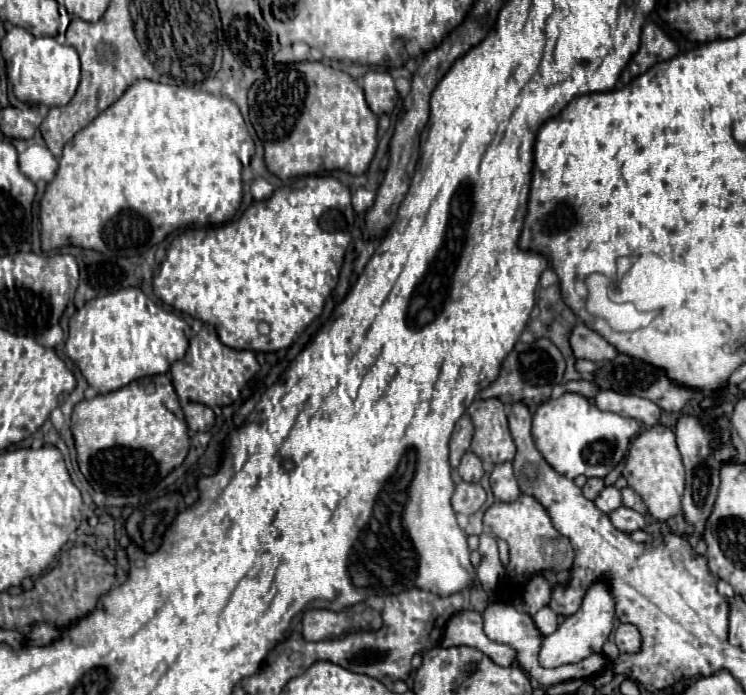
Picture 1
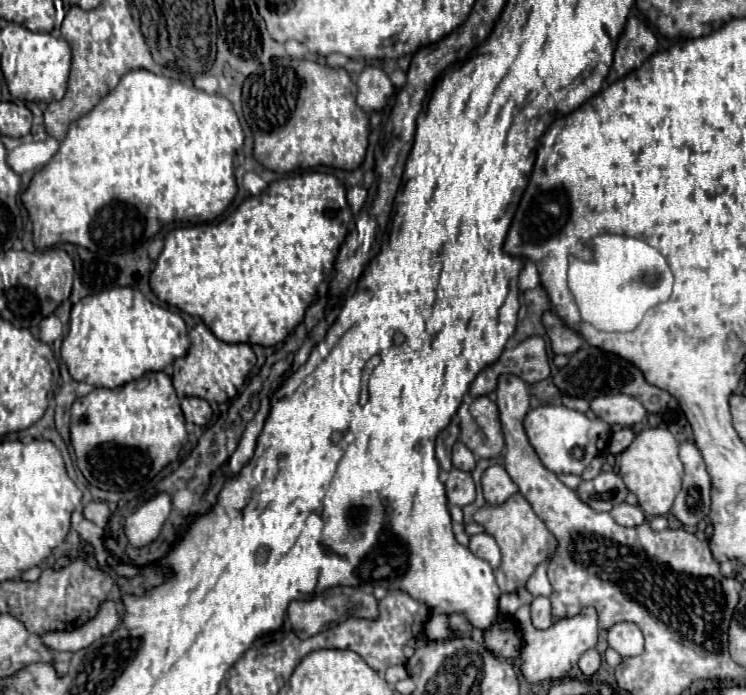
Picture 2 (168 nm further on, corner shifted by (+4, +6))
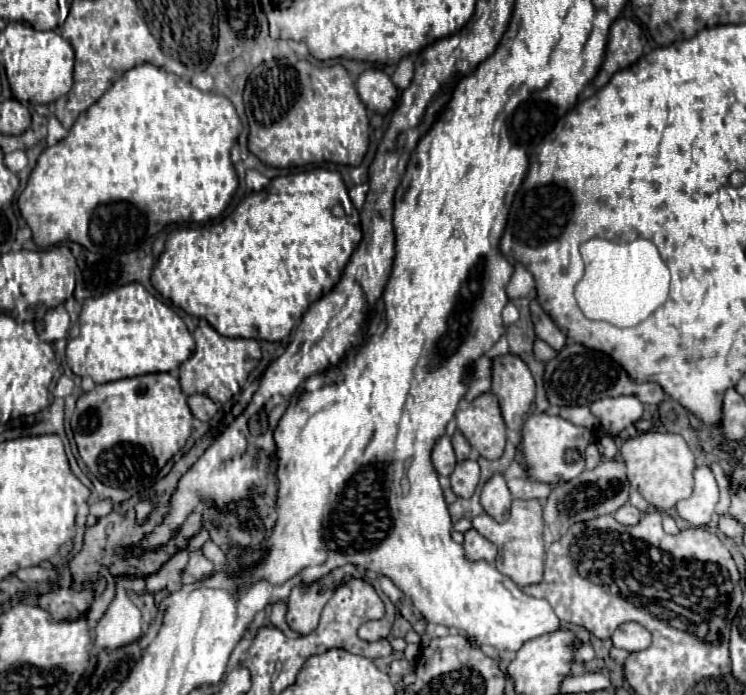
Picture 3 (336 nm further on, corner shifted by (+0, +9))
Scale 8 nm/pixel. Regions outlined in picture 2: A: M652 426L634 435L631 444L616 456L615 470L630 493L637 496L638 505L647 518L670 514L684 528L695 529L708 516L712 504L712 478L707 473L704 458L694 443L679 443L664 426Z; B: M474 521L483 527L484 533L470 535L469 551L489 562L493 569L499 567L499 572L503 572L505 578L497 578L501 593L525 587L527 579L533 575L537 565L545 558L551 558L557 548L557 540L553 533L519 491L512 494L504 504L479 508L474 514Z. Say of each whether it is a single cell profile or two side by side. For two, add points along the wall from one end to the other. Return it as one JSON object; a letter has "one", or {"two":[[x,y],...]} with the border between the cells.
{"A":{"two":[[680,443],[678,454],[683,464],[683,476],[670,513]]},"B":{"two":[[484,533],[488,533],[498,545],[501,556],[498,563],[499,566]]}}

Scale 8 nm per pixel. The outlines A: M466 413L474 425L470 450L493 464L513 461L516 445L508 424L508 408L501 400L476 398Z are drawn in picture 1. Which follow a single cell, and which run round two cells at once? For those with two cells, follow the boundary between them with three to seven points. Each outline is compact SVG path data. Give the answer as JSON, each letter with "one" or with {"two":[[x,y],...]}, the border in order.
{"A":"one"}

